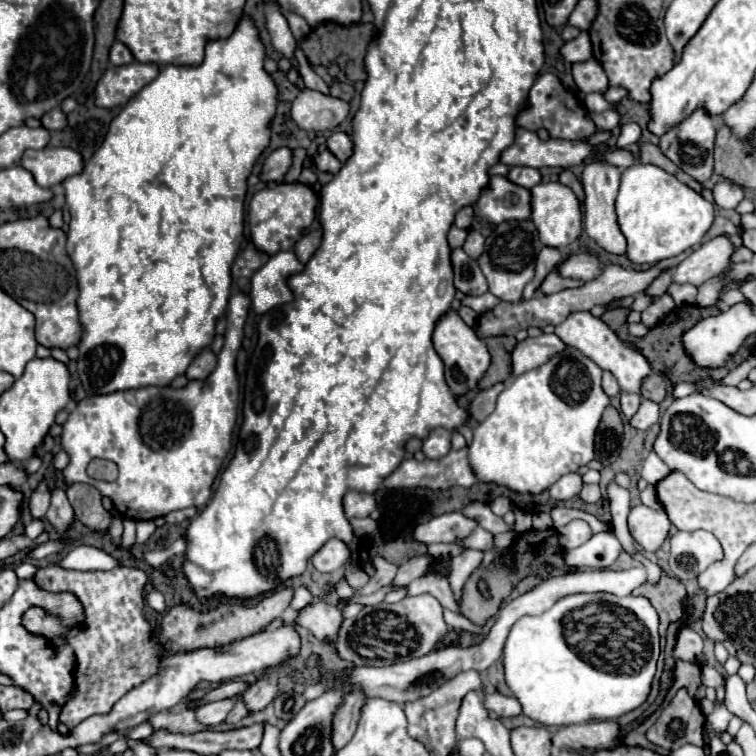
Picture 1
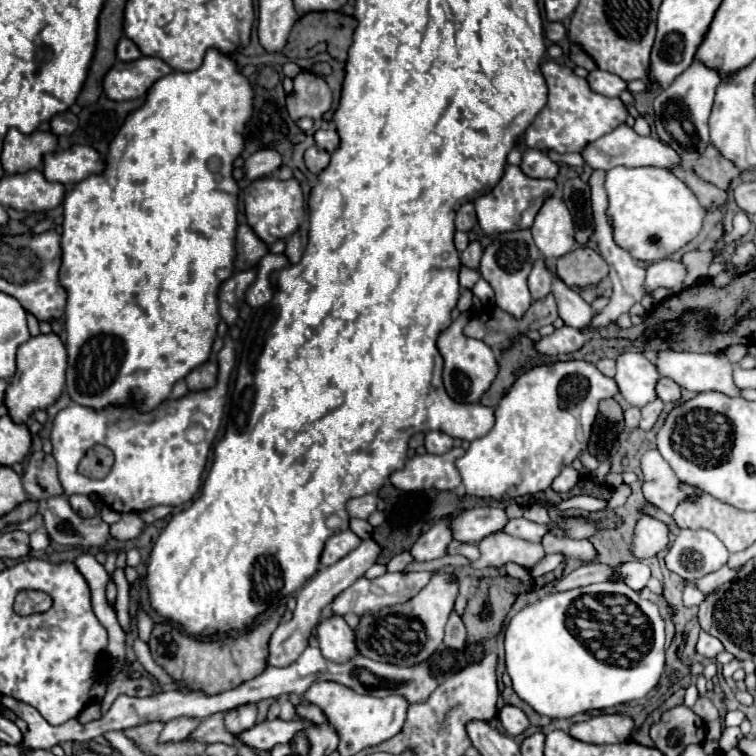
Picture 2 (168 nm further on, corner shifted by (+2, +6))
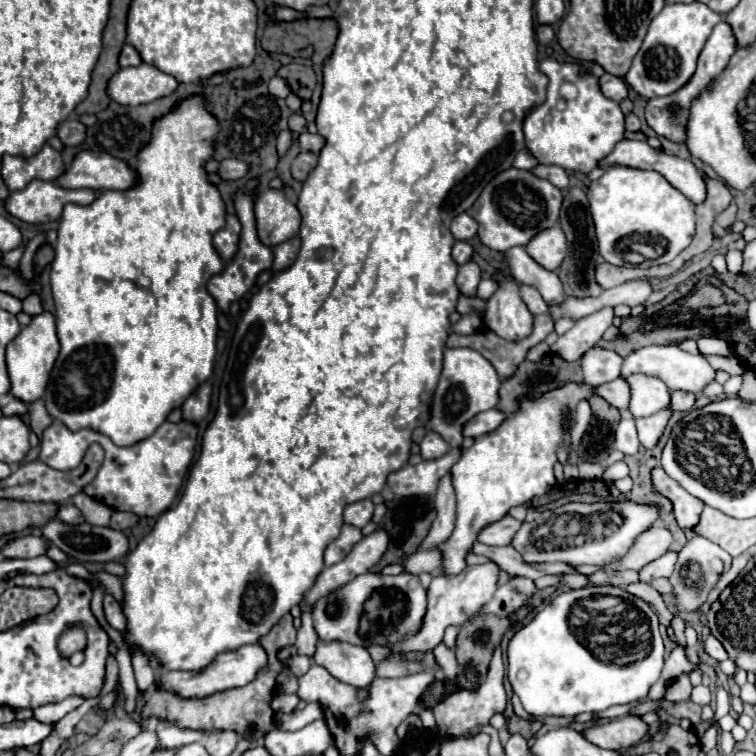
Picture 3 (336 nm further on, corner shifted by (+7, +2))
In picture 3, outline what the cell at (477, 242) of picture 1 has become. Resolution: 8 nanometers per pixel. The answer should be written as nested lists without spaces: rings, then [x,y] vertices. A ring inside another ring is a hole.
[[[474,261],[462,265],[458,269],[458,277],[456,277],[456,285],[458,285],[458,291],[460,295],[464,297],[474,297],[476,295],[476,289],[478,289],[478,283],[480,283],[480,269]]]

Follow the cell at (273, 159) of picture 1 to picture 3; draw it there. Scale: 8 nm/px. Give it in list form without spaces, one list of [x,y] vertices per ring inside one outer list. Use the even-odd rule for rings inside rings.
[[[220,161],[220,169],[218,175],[224,181],[234,181],[234,179],[242,179],[248,173],[248,165],[244,161]]]

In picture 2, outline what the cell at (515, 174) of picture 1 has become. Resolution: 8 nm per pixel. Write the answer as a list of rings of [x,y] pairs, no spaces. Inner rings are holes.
[[[525,149],[519,167],[527,177],[537,177],[537,179],[553,179],[557,175],[557,171],[559,171],[557,163],[553,163],[539,149]]]

